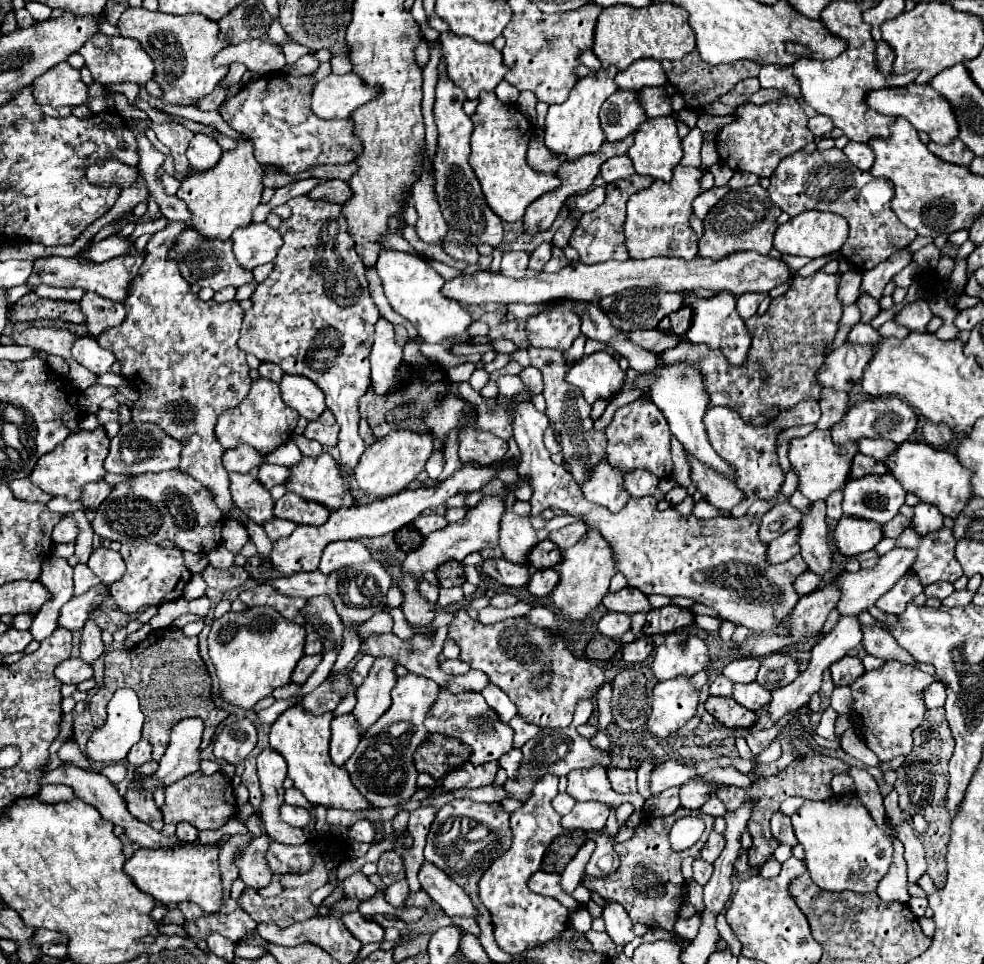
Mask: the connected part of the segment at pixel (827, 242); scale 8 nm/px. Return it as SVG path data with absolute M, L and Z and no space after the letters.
M808 210L790 218L786 224L778 226L778 232L774 236L774 248L778 248L782 254L820 258L838 252L844 246L846 238L848 238L848 222L842 216L832 212Z

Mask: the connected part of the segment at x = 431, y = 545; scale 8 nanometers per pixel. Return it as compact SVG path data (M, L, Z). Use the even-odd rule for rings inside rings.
M484 496L474 508L466 512L466 516L460 522L448 524L444 530L426 536L422 546L406 556L406 560L402 562L402 570L422 578L426 570L436 570L446 560L464 560L464 556L468 556L470 552L480 552L484 548L496 548L504 506L506 504L502 496Z

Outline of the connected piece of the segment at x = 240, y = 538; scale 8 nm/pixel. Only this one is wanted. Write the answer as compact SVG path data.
M228 519L222 529L222 545L231 551L234 555L238 554L243 545L248 541L248 534L244 527L235 520Z

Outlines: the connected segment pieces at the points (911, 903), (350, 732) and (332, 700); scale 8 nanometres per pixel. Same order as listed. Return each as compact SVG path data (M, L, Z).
M910 897L907 904L910 910L912 910L913 914L917 918L920 918L920 916L924 915L924 909L928 907L928 900L927 898Z
M342 714L332 718L332 740L330 740L330 756L334 764L344 766L346 760L354 754L360 738L362 738L362 728L356 726L354 714Z
M328 680L324 682L324 684L320 684L314 692L310 692L308 696L304 696L304 700L302 700L302 708L306 710L306 712L310 712L310 714L324 714L324 712L332 712L336 706L338 706L338 702L340 702L342 698L336 694L336 690L328 684Z

